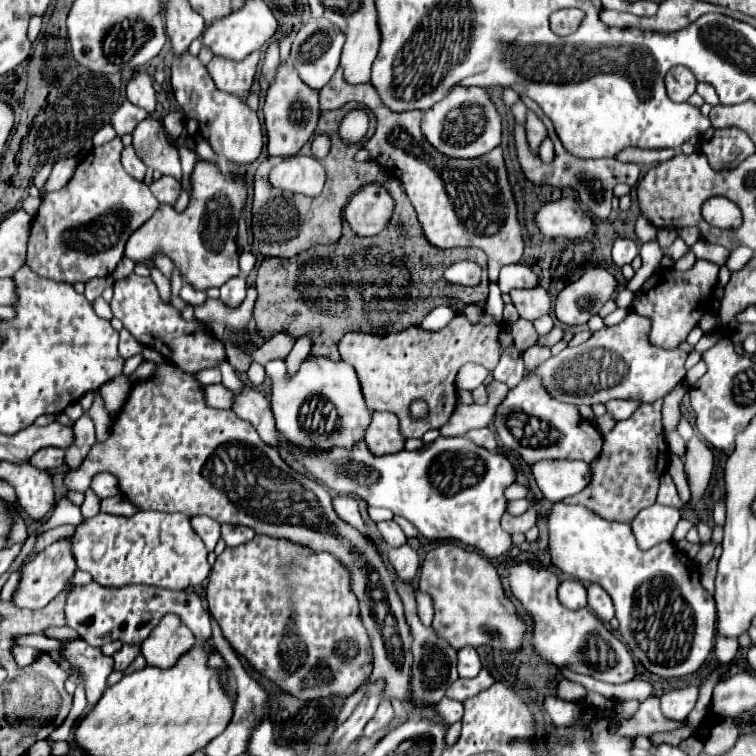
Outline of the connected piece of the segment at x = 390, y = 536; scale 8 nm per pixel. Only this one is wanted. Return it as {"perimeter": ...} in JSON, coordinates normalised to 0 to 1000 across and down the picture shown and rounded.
{"perimeter":[[[521,688],[497,690],[497,696],[500,696],[500,704],[503,704],[505,714],[508,714],[516,725],[524,725],[524,722],[537,720],[537,706],[532,704],[532,698],[529,698]]]}

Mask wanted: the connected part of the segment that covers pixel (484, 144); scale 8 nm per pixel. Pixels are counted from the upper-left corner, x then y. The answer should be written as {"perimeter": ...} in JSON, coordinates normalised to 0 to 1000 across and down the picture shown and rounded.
{"perimeter":[[[601,114],[587,132],[561,148],[558,175],[566,188],[590,206],[630,209],[664,188],[664,153],[643,116]]]}

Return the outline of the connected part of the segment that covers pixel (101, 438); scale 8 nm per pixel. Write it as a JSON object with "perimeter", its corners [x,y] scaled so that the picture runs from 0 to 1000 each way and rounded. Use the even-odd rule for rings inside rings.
{"perimeter":[[[127,516],[120,540],[116,542],[118,550],[126,562],[126,574],[128,585],[138,585],[146,575],[147,553],[143,550],[138,538],[132,516]]]}

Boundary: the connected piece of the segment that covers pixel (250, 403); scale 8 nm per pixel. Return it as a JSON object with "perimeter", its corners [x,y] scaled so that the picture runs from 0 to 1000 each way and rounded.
{"perimeter":[[[323,508],[317,519],[310,519],[307,542],[320,556],[333,558],[333,563],[341,569],[344,579],[352,587],[357,590],[368,587],[368,571],[362,566],[362,550],[360,550],[357,534],[333,508]]]}

